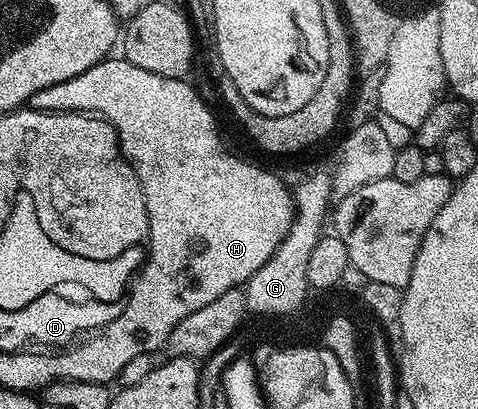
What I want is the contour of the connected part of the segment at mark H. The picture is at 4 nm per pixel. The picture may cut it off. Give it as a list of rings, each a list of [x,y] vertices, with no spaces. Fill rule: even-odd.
[[[108,56],[102,62],[93,64],[93,68],[81,72],[81,76],[73,76],[73,80],[65,80],[61,84],[52,84],[50,88],[41,88],[41,92],[33,92],[33,96],[29,96],[26,109],[37,112],[70,110],[80,114],[93,114],[106,120],[115,129],[115,133],[119,135],[119,146],[123,149],[123,157],[131,163],[131,167],[135,169],[137,180],[141,184],[141,192],[145,196],[151,229],[155,230],[155,250],[151,250],[151,266],[147,266],[147,274],[143,274],[143,278],[139,278],[139,286],[135,286],[135,298],[131,298],[131,307],[117,322],[119,332],[127,332],[127,336],[119,338],[117,340],[119,346],[113,348],[111,352],[107,352],[97,364],[91,364],[89,370],[83,370],[83,372],[73,370],[71,374],[65,374],[65,376],[61,374],[61,382],[114,383],[119,377],[121,368],[125,368],[125,364],[129,364],[129,360],[133,360],[133,356],[154,355],[155,349],[158,346],[160,349],[166,343],[169,332],[173,332],[173,328],[177,324],[181,324],[181,320],[185,320],[185,316],[193,316],[193,312],[197,312],[197,308],[205,308],[205,304],[217,300],[217,296],[221,296],[221,292],[229,292],[246,284],[253,276],[253,272],[257,272],[257,268],[261,268],[261,264],[265,264],[269,260],[269,256],[273,256],[273,252],[277,252],[281,240],[285,240],[291,223],[295,221],[295,200],[289,186],[287,190],[286,184],[277,175],[270,174],[269,171],[262,170],[261,167],[254,166],[251,162],[242,162],[237,155],[230,154],[223,147],[210,108],[203,103],[202,96],[189,83],[190,81],[182,78],[166,78],[165,76],[157,76],[153,72],[145,72],[145,68],[137,68],[122,56]]]

